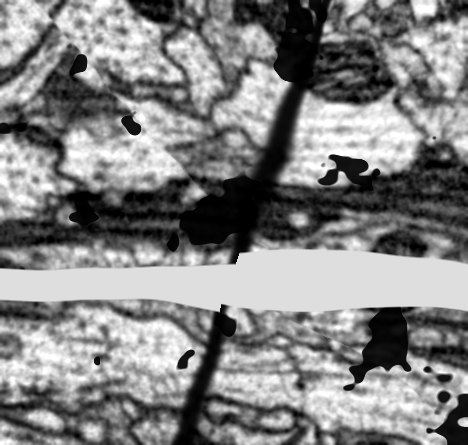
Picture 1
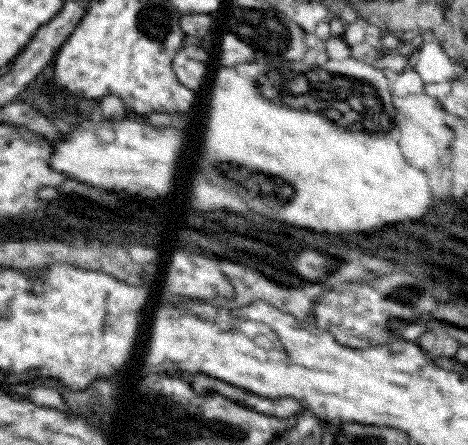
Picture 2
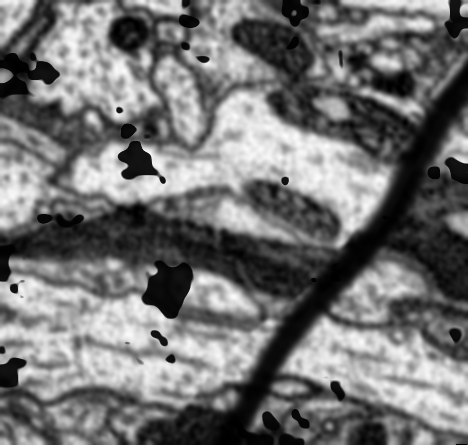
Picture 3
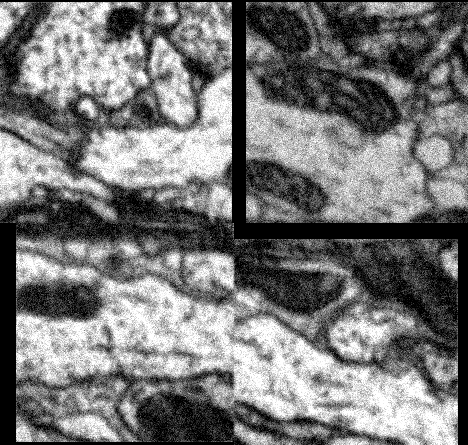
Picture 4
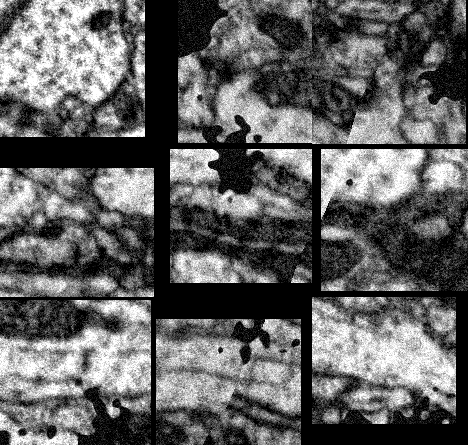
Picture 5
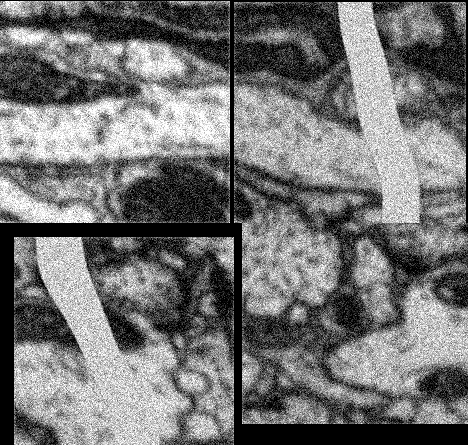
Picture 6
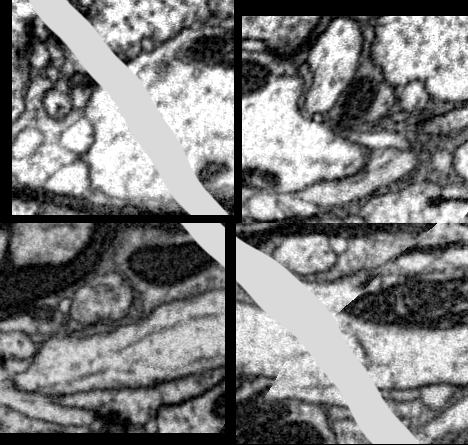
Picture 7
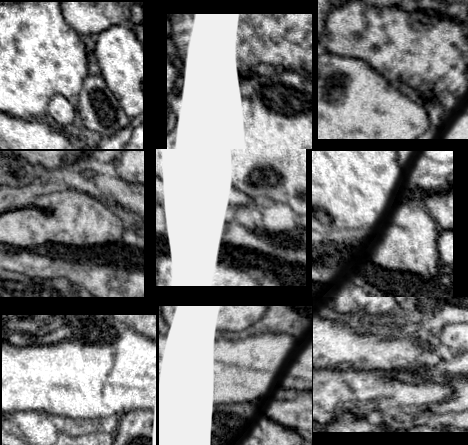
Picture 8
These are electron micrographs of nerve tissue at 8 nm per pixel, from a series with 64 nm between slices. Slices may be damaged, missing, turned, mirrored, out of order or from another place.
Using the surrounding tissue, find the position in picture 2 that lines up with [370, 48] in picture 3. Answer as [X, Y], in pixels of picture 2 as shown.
[342, 24]

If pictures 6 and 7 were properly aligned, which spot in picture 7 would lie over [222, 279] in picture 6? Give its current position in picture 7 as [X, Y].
[28, 32]

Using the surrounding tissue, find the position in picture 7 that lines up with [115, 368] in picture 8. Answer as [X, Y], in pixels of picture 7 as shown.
[353, 340]

